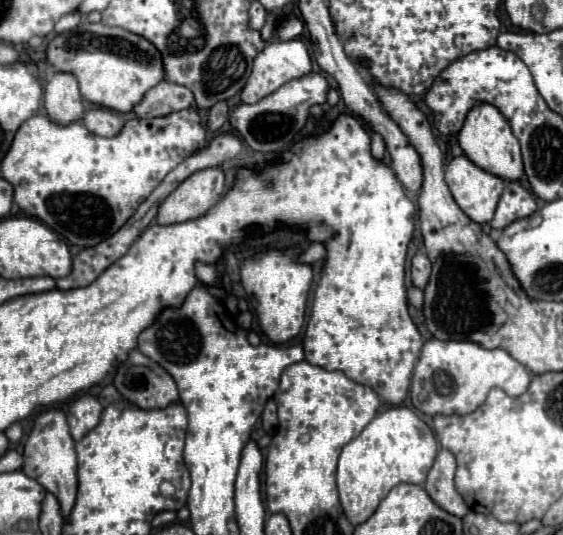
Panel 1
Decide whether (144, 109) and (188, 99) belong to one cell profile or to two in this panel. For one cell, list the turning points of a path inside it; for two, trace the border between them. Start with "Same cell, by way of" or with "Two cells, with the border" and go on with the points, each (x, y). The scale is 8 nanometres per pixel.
Same cell, by way of (175, 103)

